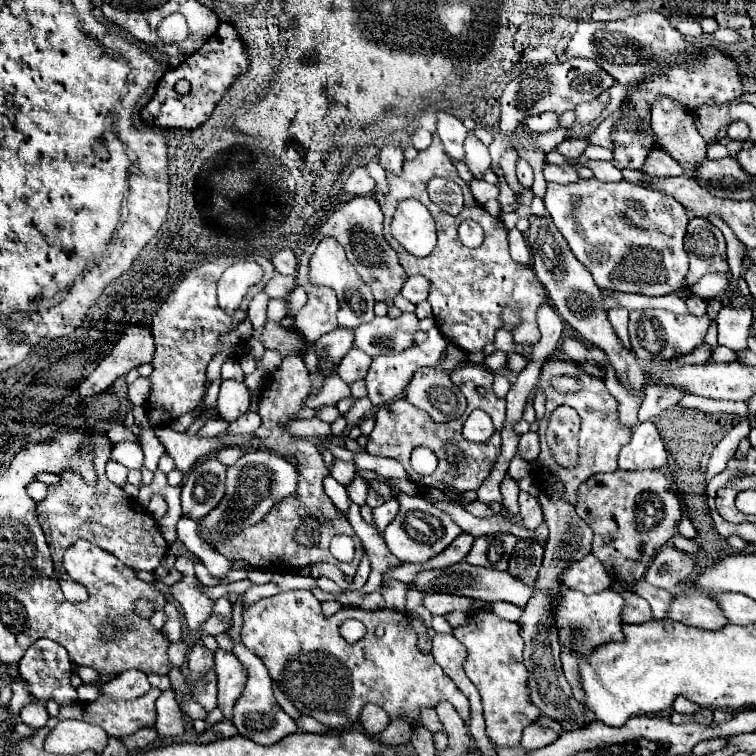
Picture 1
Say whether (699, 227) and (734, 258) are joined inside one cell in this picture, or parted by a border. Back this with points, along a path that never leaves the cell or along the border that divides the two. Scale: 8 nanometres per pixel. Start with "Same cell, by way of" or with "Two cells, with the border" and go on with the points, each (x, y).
Two cells, with the border (708, 219), (725, 237), (729, 273)

